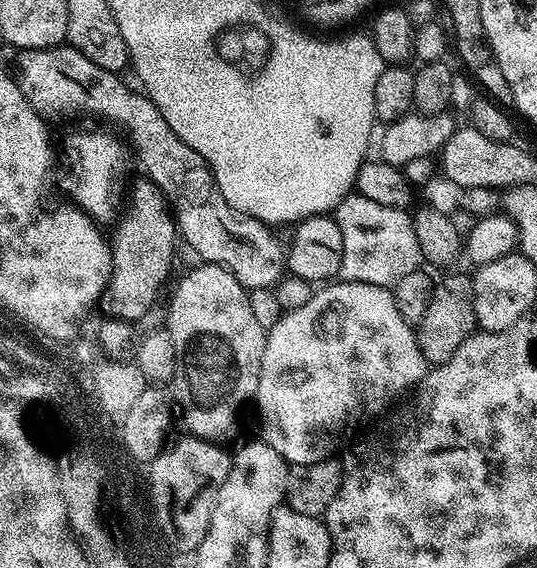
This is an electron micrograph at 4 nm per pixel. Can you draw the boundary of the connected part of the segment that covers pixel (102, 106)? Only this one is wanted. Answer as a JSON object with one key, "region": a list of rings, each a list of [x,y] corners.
{"region":[[[72,46],[22,48],[16,55],[17,85],[42,117],[94,116],[129,132],[129,140],[145,167],[144,175],[159,186],[168,200],[180,239],[201,256],[197,258],[227,268],[246,290],[273,288],[282,278],[287,268],[287,252],[273,237],[274,229],[231,207],[223,198],[209,163],[167,126],[167,118],[159,114],[155,102],[144,91],[132,92],[118,73],[103,70]]]}

